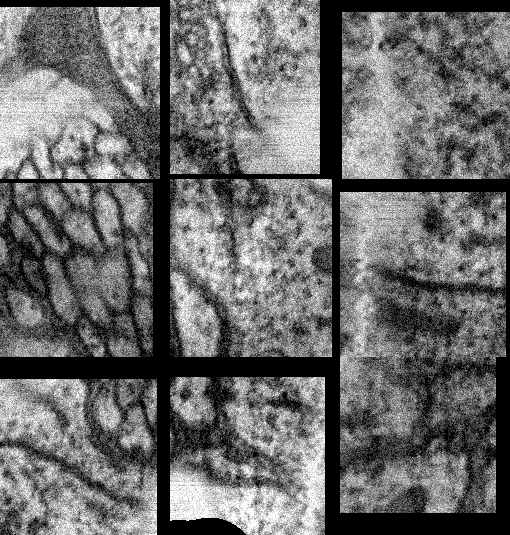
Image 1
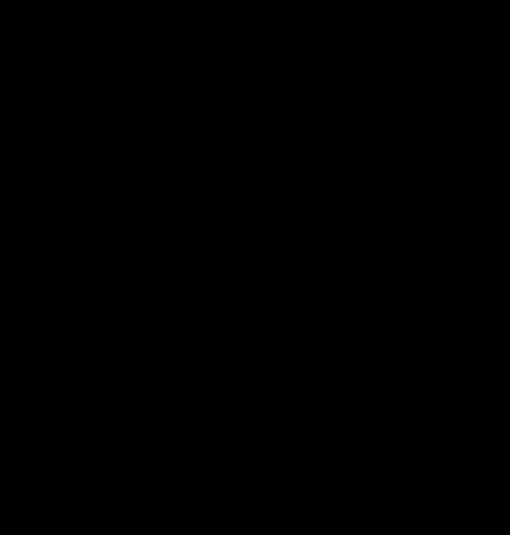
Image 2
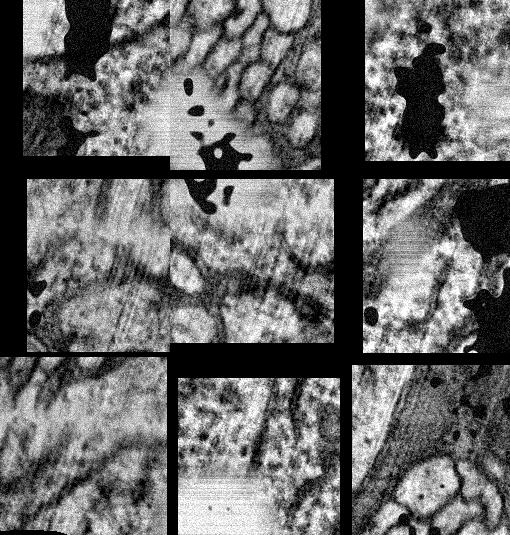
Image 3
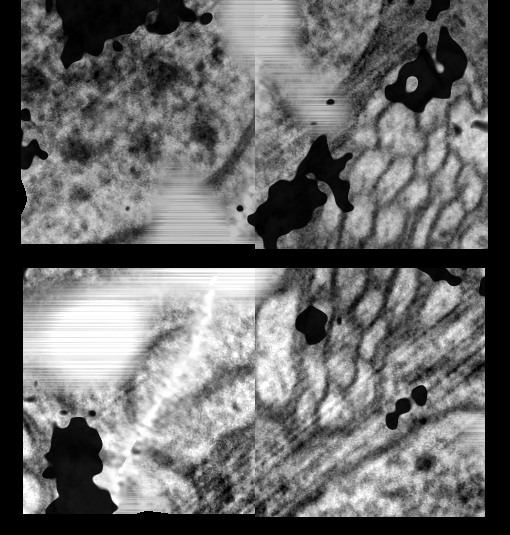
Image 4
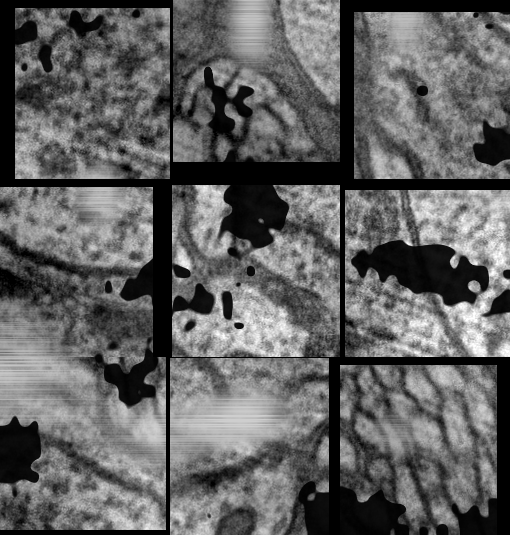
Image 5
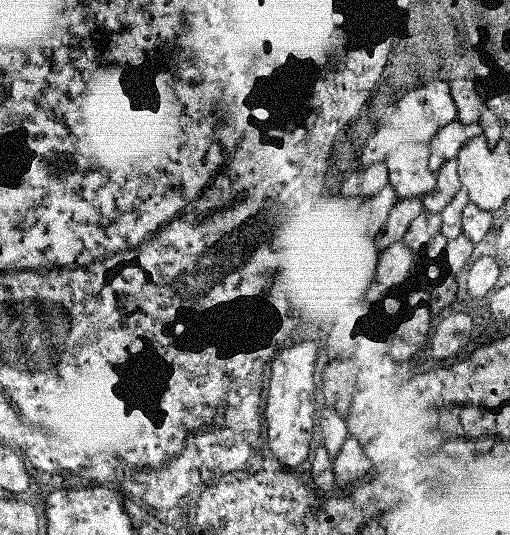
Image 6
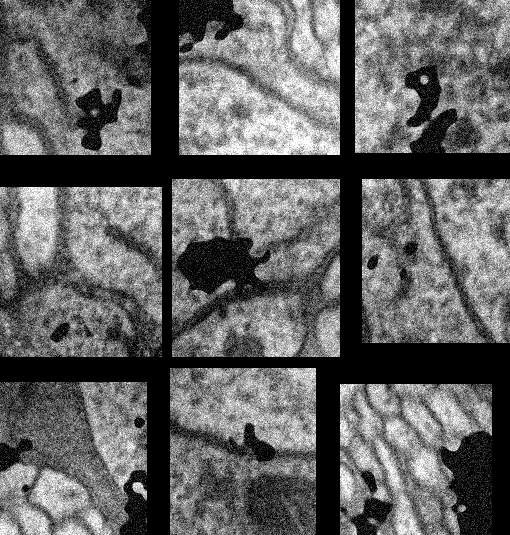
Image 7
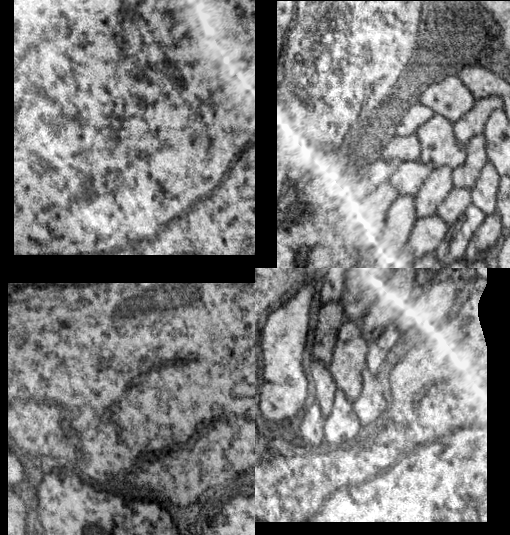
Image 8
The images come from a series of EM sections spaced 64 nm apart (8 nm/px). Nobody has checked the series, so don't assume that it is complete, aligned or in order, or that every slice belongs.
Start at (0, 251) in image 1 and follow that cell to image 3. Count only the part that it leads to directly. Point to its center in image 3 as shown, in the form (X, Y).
(283, 102)

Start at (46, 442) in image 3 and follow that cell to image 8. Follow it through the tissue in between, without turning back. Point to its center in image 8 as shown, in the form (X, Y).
(372, 403)

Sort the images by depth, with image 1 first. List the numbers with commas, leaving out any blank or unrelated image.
1, 8, 5, 4, 7, 6, 3

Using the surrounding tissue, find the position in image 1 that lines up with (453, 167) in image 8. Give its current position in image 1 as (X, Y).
(63, 168)

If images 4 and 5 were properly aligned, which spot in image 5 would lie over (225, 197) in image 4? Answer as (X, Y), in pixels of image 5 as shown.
(486, 43)

